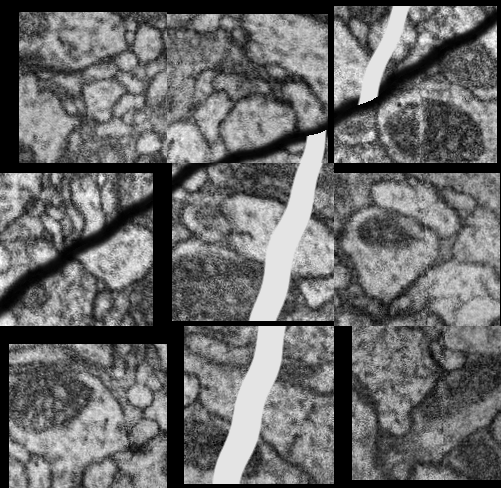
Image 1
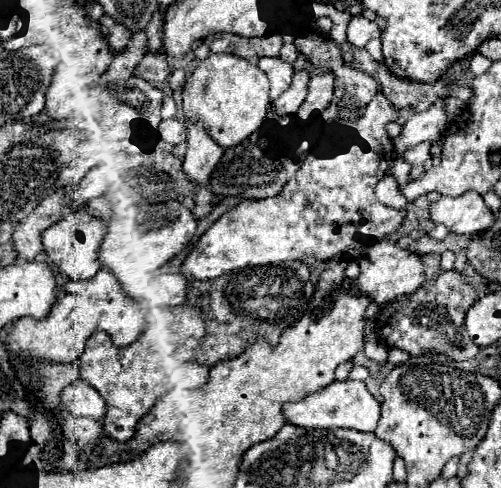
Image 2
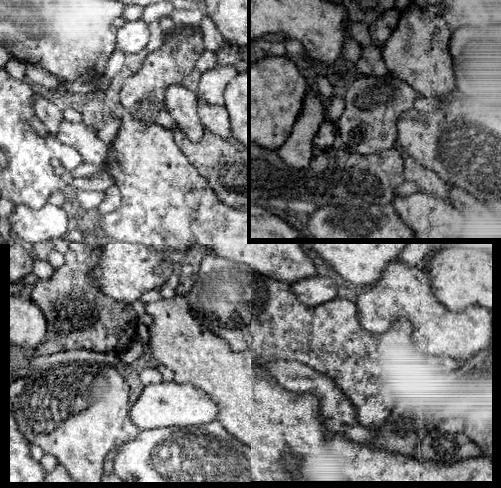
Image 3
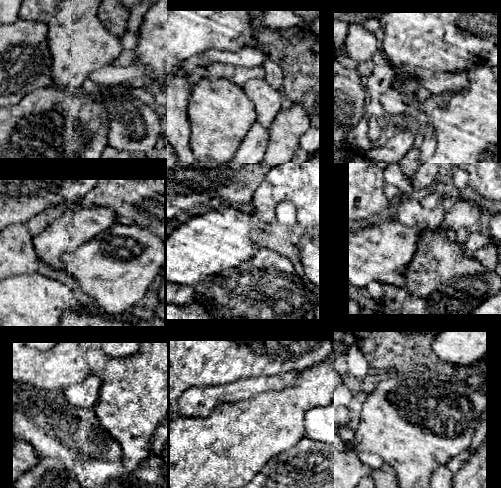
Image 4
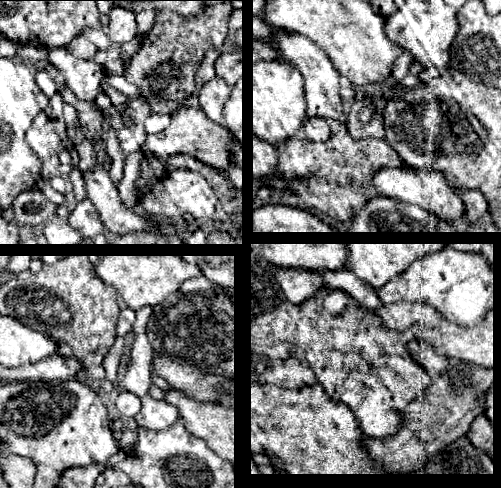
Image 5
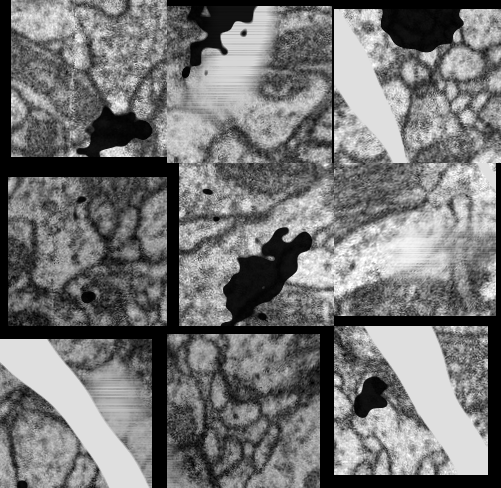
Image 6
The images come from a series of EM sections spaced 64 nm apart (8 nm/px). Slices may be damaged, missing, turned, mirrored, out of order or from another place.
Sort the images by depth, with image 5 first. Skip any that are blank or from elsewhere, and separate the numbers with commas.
5, 1, 4, 6, 3, 2

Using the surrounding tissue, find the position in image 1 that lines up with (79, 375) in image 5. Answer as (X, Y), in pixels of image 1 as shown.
(86, 363)

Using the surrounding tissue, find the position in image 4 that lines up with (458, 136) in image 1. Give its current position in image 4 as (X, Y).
(32, 141)

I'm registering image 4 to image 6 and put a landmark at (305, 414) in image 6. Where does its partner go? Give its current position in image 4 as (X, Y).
(480, 95)

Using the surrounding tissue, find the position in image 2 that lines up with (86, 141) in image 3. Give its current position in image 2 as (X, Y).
(408, 134)

